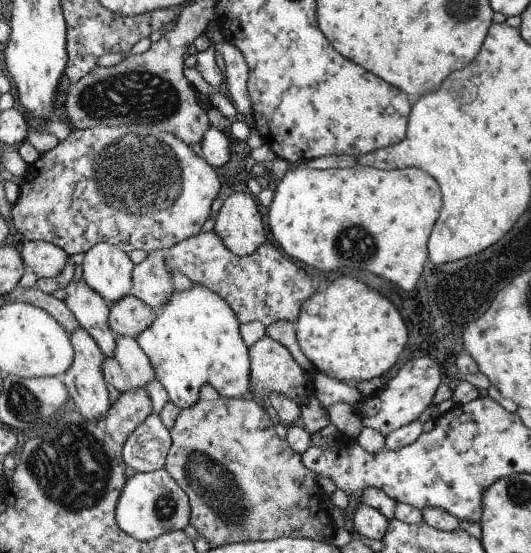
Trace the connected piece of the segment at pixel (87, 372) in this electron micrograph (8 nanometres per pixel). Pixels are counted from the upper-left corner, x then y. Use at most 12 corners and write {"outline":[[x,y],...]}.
{"outline":[[87,329],[62,373],[74,407],[97,420],[109,411],[105,354]]}

